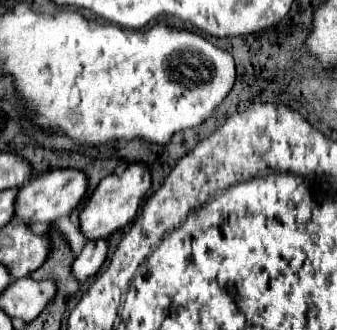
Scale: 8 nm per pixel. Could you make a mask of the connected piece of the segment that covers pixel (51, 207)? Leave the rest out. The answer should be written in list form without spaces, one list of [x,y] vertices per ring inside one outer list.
[[[52,169],[34,179],[30,179],[18,191],[16,217],[28,225],[34,223],[54,223],[56,219],[70,215],[88,191],[88,175],[80,169]]]

